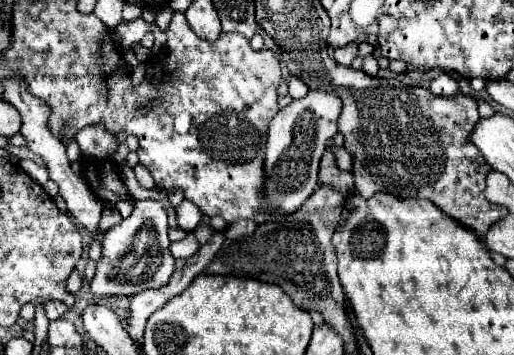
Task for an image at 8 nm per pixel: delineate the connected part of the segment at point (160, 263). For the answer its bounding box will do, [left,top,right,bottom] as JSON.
[91,201,175,297]

